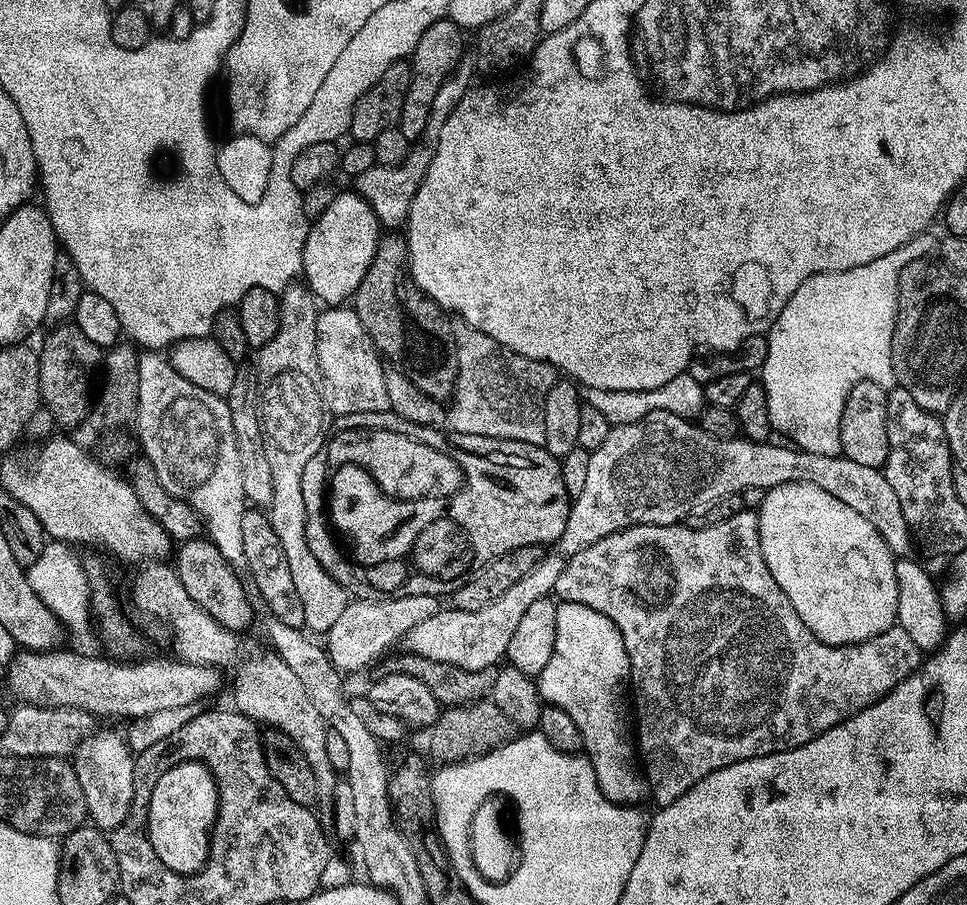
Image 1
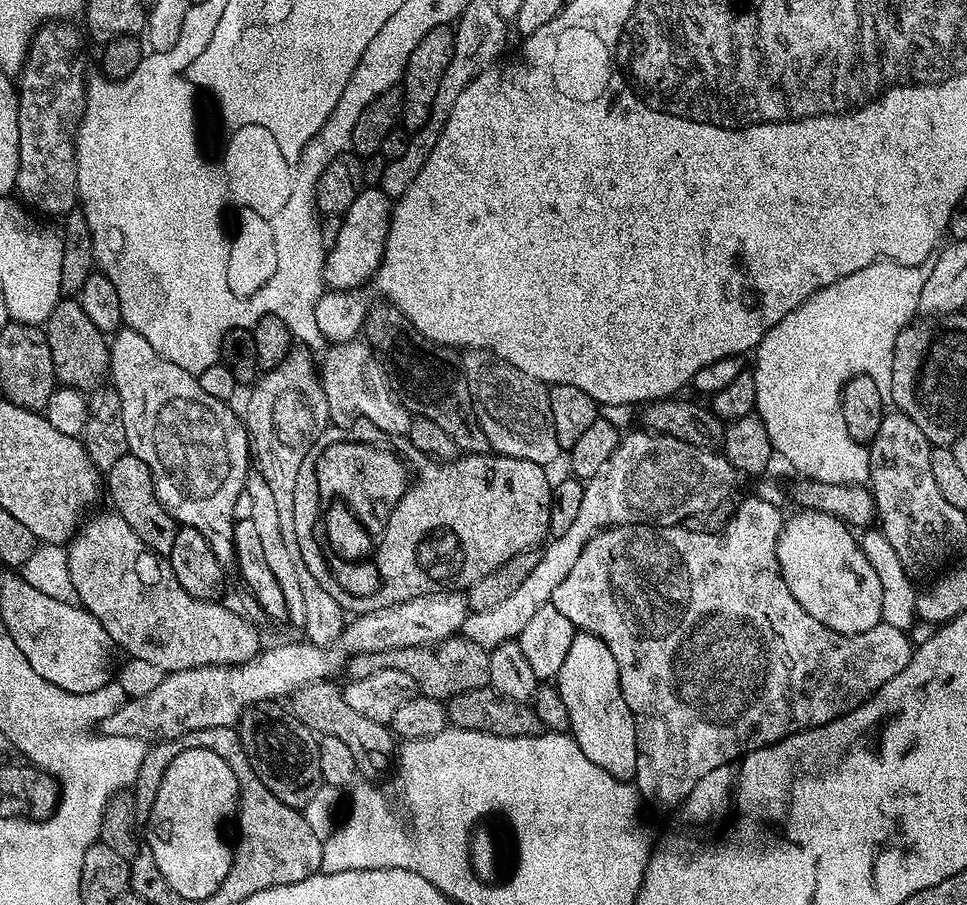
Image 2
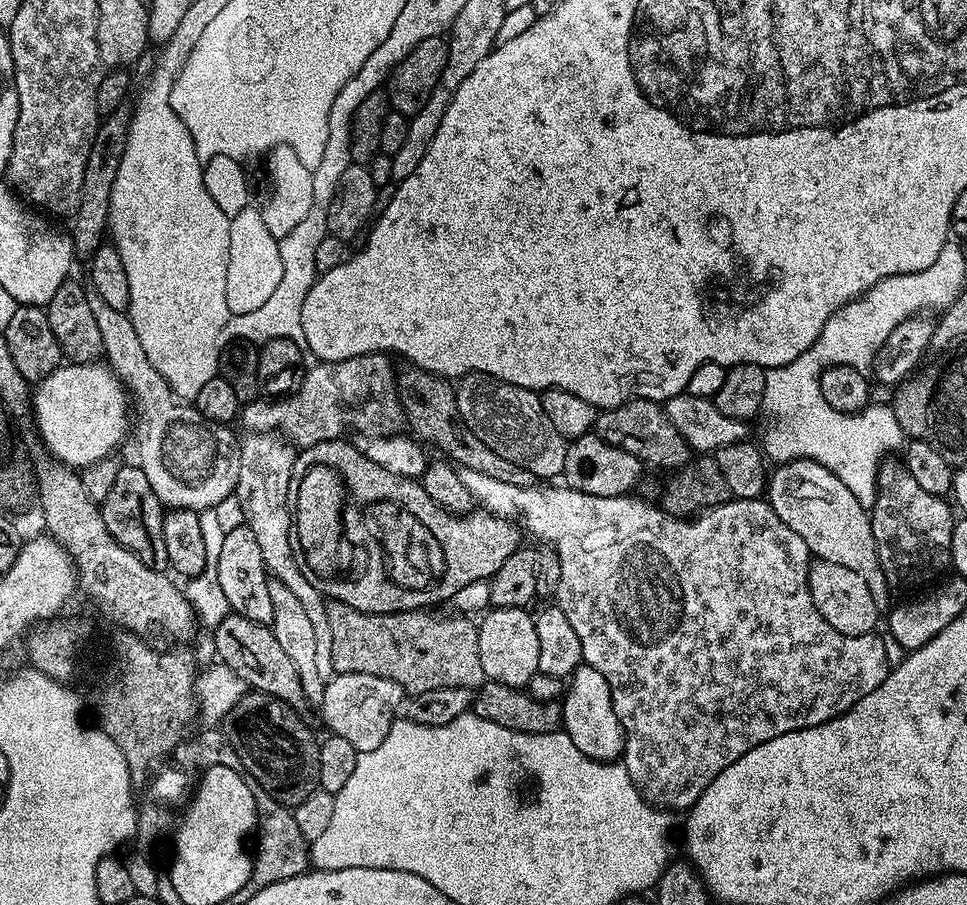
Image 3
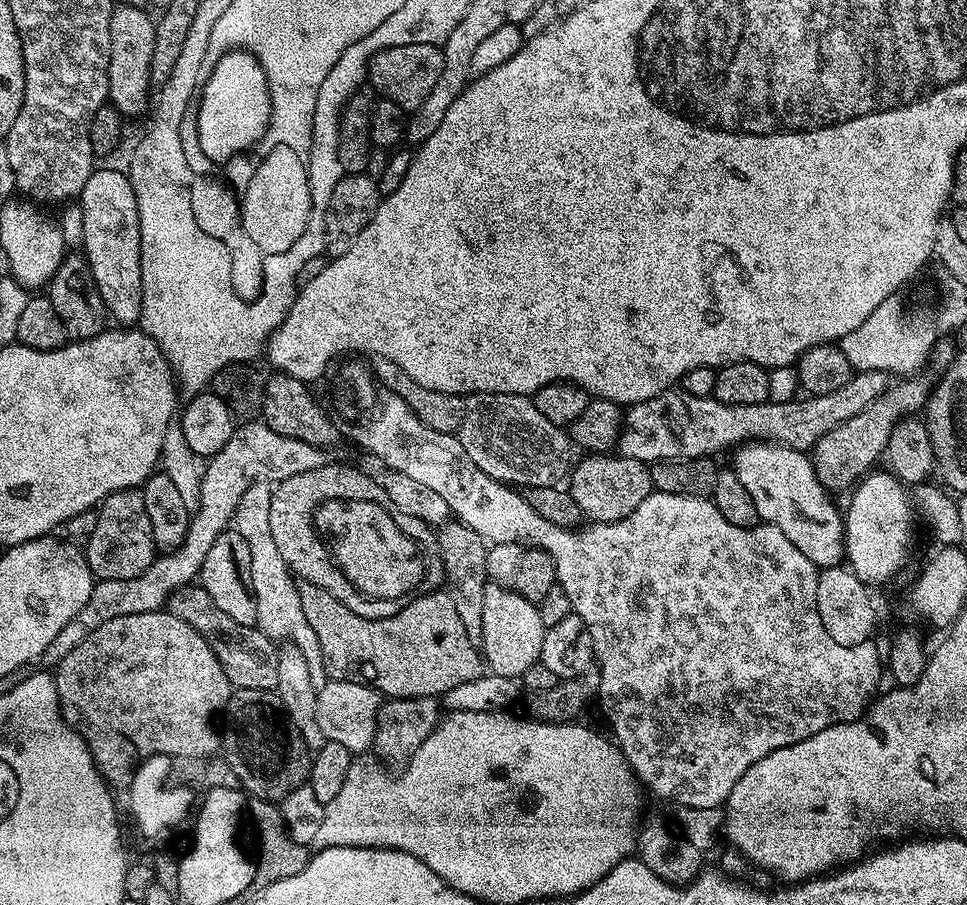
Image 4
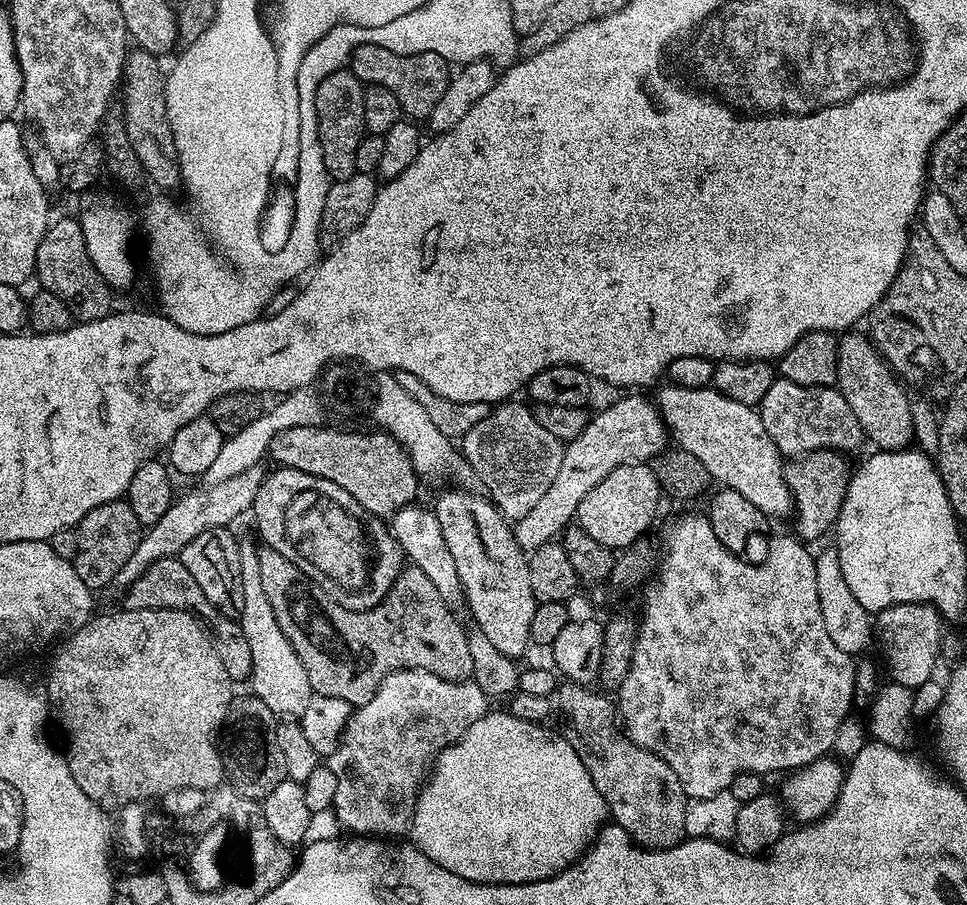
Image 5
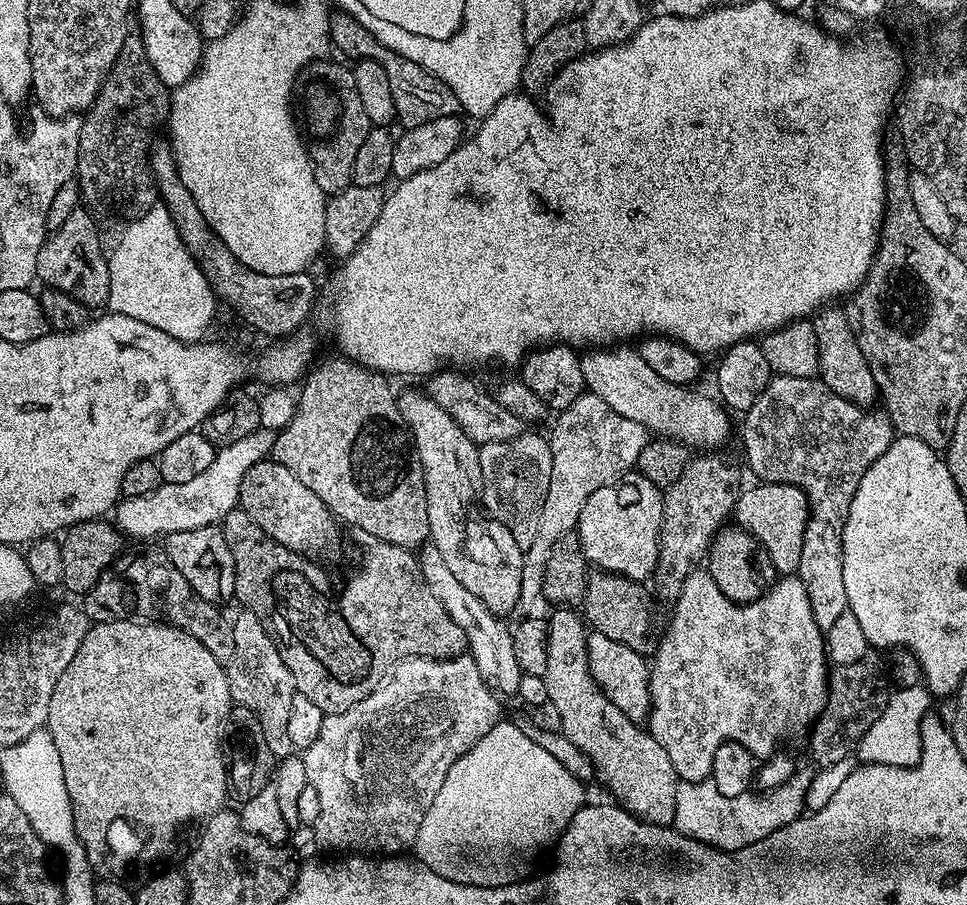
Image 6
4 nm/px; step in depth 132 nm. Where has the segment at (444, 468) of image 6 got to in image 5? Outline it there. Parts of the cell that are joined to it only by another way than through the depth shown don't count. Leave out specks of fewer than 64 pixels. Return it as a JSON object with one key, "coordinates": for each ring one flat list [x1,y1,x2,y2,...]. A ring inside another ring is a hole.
{"coordinates":[[444,492,434,503,434,511,464,587,466,608,476,619,475,627,502,654,519,658,530,648,530,622,537,602,530,590,528,556,518,546,515,531,491,499,482,500,472,492]]}

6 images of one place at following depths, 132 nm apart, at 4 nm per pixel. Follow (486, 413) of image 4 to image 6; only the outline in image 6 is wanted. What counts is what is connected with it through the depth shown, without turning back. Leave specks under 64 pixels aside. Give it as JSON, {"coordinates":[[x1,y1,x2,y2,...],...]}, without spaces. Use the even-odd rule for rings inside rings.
{"coordinates":[[524,430,521,436,492,440,479,445,480,483,482,504,487,515,512,531,521,549,527,550,536,533,536,520,550,486,552,445,547,435,539,436,536,430]]}

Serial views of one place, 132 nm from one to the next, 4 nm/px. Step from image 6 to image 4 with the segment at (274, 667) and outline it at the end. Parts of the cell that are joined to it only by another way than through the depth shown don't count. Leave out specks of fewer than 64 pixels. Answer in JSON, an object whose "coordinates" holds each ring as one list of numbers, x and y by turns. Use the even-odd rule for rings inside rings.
{"coordinates":[[267,483,252,484,246,494,242,494,234,517,234,531,246,538,246,546,250,550,250,582,256,599,256,624,269,641,289,640,292,643,289,645,306,658,306,666,310,666,310,682,314,682,319,690,329,679,322,662,322,650,318,646,318,634,314,634,310,622,306,622,306,614,302,614,297,581,289,572,282,554,278,554,274,534,270,534,271,501,272,488]]}

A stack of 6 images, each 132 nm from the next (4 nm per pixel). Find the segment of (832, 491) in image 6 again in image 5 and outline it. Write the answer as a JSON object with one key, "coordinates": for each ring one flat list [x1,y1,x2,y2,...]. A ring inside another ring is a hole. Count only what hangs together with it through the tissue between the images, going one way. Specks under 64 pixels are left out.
{"coordinates":[[776,378,770,390,766,390,766,398,762,398,758,411,762,426,766,426,766,434,770,434,774,446,784,458,799,458,825,450,849,454,866,440,858,418,854,418,854,410,846,406,846,398,842,398,835,386,798,386,798,382]]}

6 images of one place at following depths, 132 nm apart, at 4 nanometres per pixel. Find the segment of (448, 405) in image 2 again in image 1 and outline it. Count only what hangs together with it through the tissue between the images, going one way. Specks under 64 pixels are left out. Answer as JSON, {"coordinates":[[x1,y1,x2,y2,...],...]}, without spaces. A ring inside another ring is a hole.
{"coordinates":[[400,234,385,235,376,247,374,262,370,262,370,270,366,270,366,278,362,278,362,286,358,286,356,291,354,307,362,326,366,326,366,334,370,334,381,357,389,365,403,372,430,399,448,402,453,399,458,374,454,324,453,321,448,321,451,319,412,283,408,271,406,240,403,235,396,235]]}

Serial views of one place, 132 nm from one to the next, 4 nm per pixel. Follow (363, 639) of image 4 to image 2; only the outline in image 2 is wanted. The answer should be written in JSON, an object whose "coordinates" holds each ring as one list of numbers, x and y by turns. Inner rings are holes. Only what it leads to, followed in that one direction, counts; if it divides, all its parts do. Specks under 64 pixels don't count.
{"coordinates":[[457,634,438,641,437,644,423,644,409,648,395,648,385,652,358,652,346,660,346,669,351,679,366,678,366,674,374,674,378,670,402,670,402,674,410,674,414,678,419,695,429,696,445,702,458,694,466,694,466,690,478,690,489,687,490,658,489,649,478,646,478,642,470,642,462,634]]}

